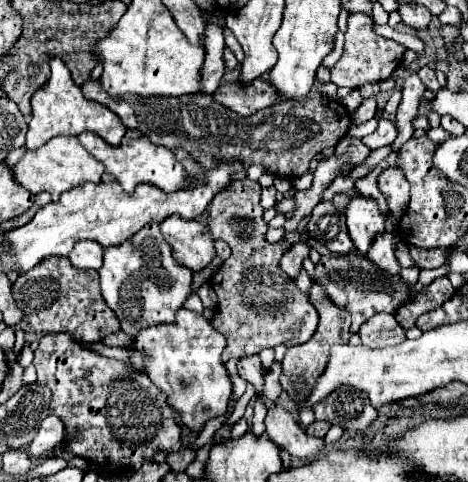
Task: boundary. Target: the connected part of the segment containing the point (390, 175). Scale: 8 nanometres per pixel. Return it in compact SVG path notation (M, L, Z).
M388 167L378 177L378 187L388 201L390 213L396 217L404 215L410 201L410 183L400 167Z

